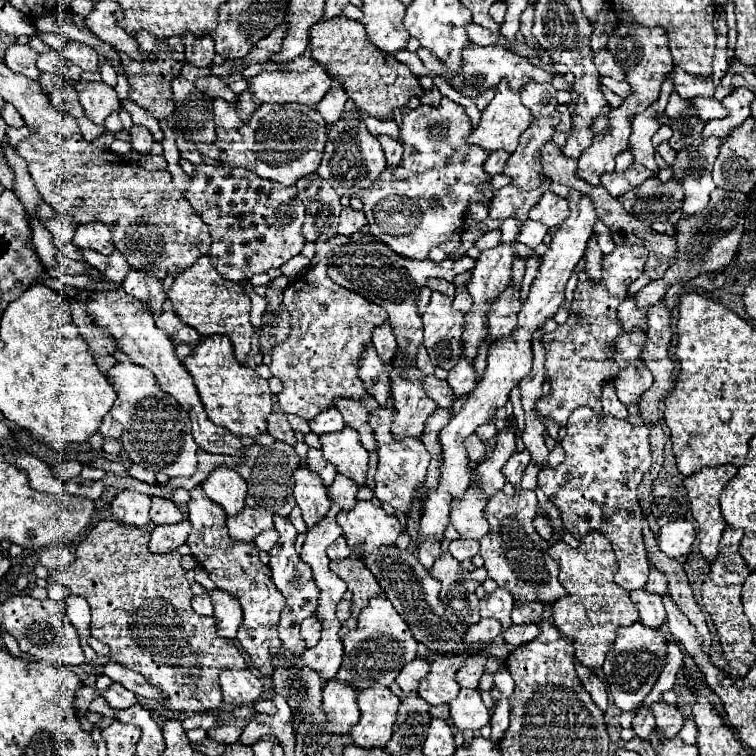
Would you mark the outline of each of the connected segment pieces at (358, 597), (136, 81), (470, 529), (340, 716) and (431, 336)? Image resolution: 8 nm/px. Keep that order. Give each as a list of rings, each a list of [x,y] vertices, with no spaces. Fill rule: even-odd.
[[[343,559],[343,561],[331,561],[331,571],[335,571],[353,593],[353,605],[351,605],[351,617],[359,617],[361,609],[367,607],[369,599],[381,595],[381,587],[377,579],[371,575],[371,571],[359,561],[359,559]]]
[[[139,31],[135,35],[139,43],[139,51],[143,55],[143,61],[133,61],[129,55],[119,53],[121,65],[125,73],[129,75],[129,97],[143,107],[147,113],[151,113],[155,119],[165,119],[173,109],[175,109],[175,99],[171,91],[171,81],[179,75],[181,67],[185,65],[185,51],[183,51],[183,41],[181,37],[169,37],[169,39],[157,39],[149,31]]]
[[[469,487],[463,497],[453,499],[451,503],[451,525],[461,533],[463,539],[483,539],[489,531],[485,519],[487,497],[481,491]]]
[[[331,679],[323,687],[323,711],[327,717],[327,735],[345,735],[359,719],[359,707],[357,707],[357,691],[353,687],[345,687],[345,683],[339,683]]]
[[[433,291],[423,319],[425,347],[429,351],[431,363],[451,371],[461,355],[461,335],[465,325],[465,313],[451,309],[453,297]]]

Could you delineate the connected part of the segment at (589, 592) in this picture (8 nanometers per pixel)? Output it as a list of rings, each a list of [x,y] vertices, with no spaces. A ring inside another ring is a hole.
[[[591,531],[581,539],[577,549],[571,549],[563,541],[555,541],[549,547],[549,555],[561,565],[559,581],[567,589],[567,597],[553,603],[553,623],[561,635],[575,641],[575,657],[589,669],[601,667],[609,647],[613,645],[615,633],[621,625],[637,621],[637,609],[629,599],[629,591],[621,589],[613,577],[617,573],[615,553],[609,539],[601,531]]]

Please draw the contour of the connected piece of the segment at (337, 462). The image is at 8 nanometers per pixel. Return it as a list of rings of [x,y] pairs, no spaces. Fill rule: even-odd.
[[[343,427],[341,431],[321,435],[319,441],[323,457],[333,463],[341,475],[353,479],[359,487],[363,487],[367,479],[369,453],[357,439],[357,431]]]

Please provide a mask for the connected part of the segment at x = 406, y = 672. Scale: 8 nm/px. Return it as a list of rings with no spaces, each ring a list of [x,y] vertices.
[[[415,659],[415,661],[407,663],[407,667],[401,669],[401,673],[397,675],[395,681],[401,685],[405,695],[417,693],[419,681],[429,673],[429,667],[431,667],[431,663],[427,659]]]

